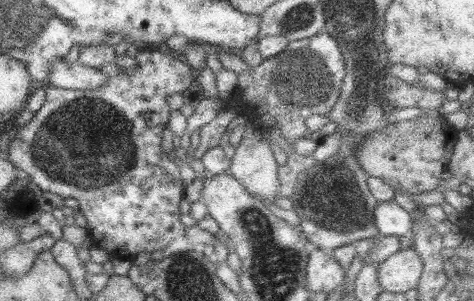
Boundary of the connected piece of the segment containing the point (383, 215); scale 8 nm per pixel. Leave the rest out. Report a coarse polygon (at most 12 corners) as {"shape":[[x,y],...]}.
{"shape":[[394,199],[379,202],[380,236],[411,234],[412,216]]}

